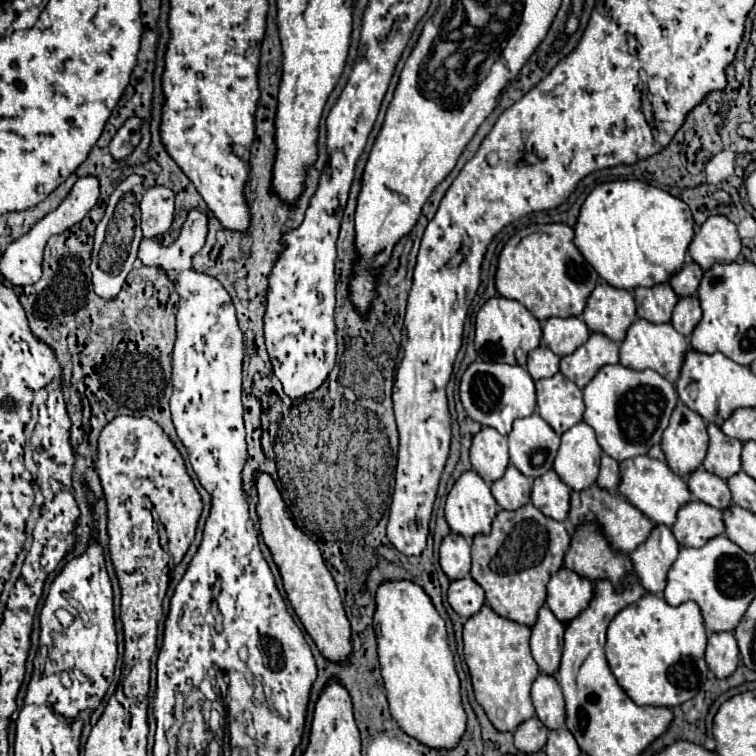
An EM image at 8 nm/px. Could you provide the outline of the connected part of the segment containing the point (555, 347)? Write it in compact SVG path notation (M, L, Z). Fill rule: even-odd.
M551 317L543 325L543 343L559 357L577 351L589 339L589 329L579 317Z

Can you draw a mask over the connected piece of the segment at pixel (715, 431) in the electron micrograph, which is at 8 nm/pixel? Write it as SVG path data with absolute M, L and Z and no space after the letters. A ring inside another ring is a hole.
M709 425L709 453L703 461L703 467L721 477L729 479L741 471L741 449L743 443L731 437L725 437L723 431L715 425Z

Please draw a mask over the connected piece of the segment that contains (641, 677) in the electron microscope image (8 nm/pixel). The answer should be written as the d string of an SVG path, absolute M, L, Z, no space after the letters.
M643 595L637 605L629 605L615 615L607 629L607 643L605 655L609 667L619 683L619 687L629 695L635 705L661 705L661 707L677 707L691 697L697 695L699 687L707 679L707 665L705 665L705 643L707 633L703 627L699 605L693 601L681 603L679 607L671 607L663 597L657 595Z

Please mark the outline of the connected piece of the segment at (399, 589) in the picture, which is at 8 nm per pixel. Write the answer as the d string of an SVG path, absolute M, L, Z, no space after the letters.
M411 581L379 585L373 625L391 717L409 737L429 745L429 749L459 745L467 729L467 715L461 705L459 677L447 643L445 621L435 611L429 595Z

